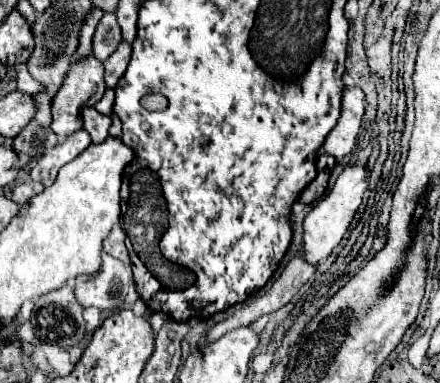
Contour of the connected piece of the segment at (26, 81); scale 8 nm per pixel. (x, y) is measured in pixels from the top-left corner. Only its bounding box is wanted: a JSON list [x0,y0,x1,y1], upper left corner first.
[16,68,42,94]

